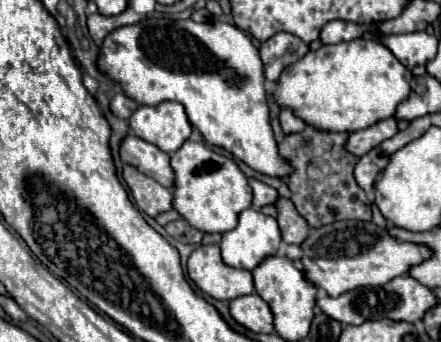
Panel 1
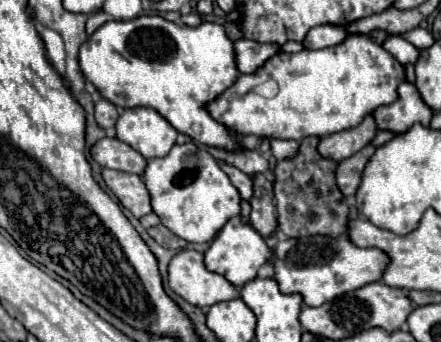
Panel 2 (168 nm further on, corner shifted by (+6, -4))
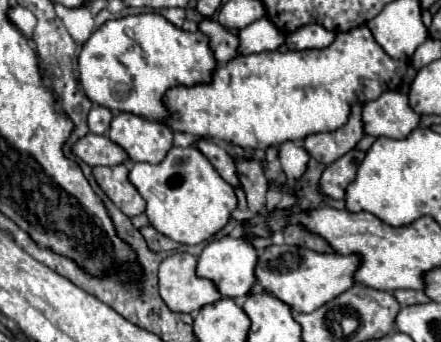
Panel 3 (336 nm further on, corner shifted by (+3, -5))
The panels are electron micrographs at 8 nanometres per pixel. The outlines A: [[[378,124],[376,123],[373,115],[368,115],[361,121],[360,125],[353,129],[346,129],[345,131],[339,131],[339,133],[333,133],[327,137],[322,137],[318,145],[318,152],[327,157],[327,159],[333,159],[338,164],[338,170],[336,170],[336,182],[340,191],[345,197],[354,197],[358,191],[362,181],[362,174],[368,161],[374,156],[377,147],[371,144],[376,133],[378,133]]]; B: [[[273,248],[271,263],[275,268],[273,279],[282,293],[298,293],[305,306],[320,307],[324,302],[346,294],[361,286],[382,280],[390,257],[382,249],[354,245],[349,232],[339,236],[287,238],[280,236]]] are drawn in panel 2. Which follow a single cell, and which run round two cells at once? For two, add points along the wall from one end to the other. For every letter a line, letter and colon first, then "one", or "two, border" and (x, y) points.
A: two, border (370, 144), (366, 144), (357, 152), (338, 161)
B: one

